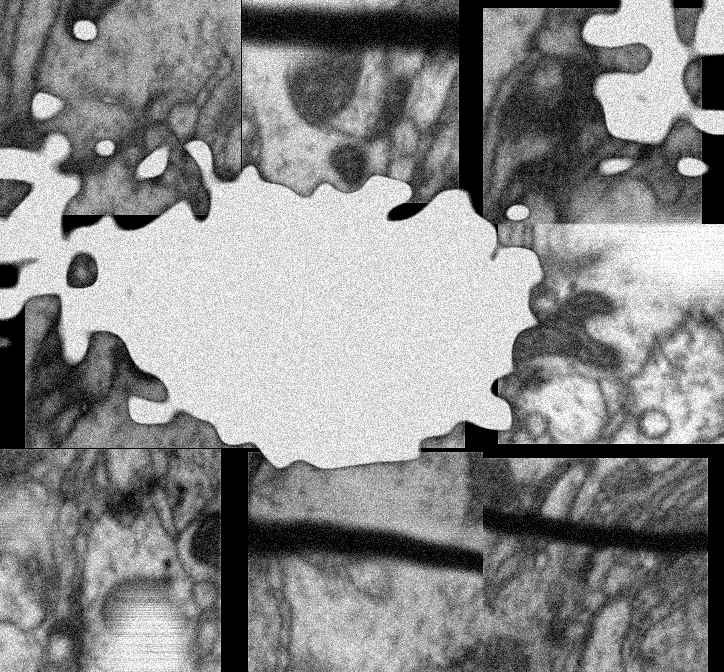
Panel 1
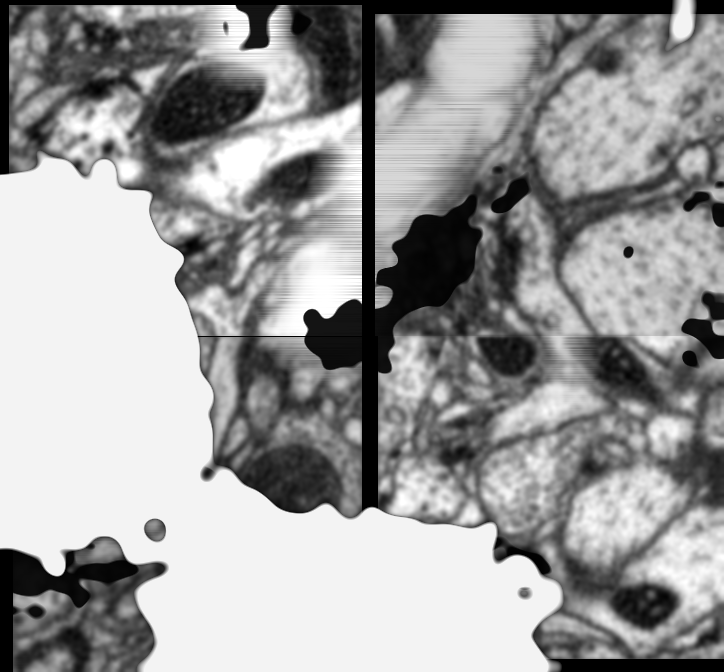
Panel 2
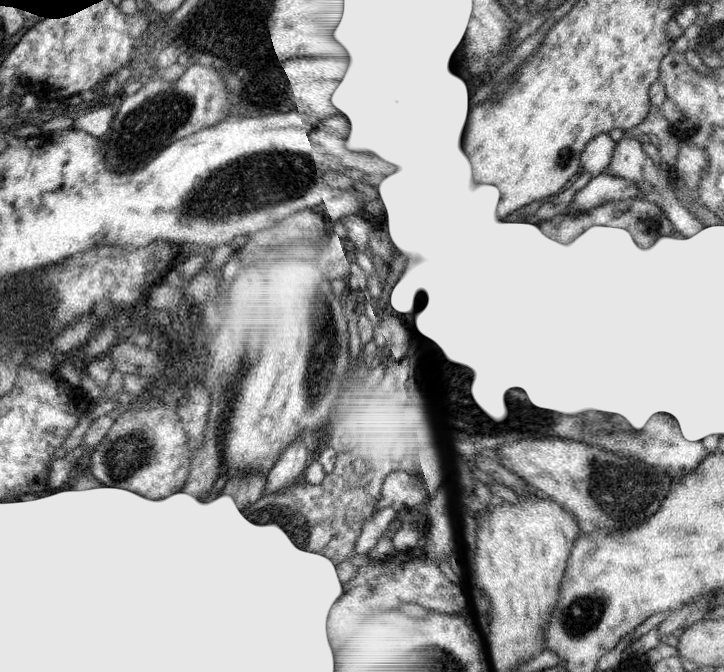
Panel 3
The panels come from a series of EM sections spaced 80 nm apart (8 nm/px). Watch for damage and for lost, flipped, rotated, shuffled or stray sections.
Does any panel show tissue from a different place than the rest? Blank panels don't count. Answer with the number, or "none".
none

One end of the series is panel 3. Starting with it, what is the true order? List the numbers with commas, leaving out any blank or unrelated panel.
3, 2, 1

